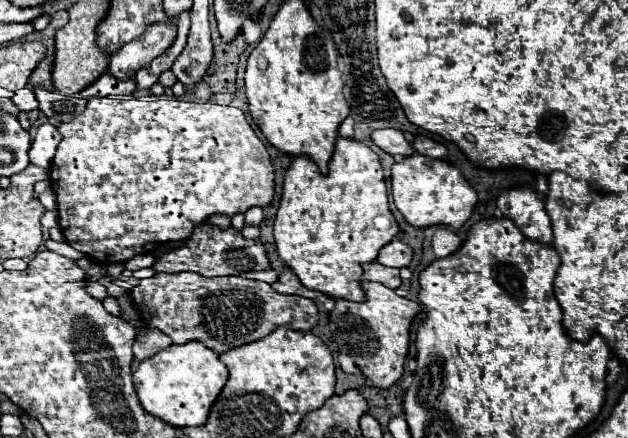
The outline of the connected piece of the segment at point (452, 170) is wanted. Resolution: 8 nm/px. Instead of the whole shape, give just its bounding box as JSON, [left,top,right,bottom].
[391,153,477,229]

